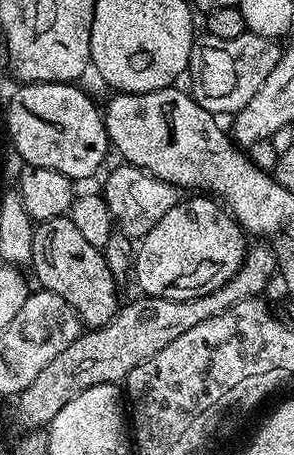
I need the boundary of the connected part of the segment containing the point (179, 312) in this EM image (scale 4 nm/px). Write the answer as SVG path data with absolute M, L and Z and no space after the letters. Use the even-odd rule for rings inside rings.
M250 246L245 253L245 262L241 264L235 277L228 279L222 287L203 297L194 299L137 297L134 303L129 303L126 307L124 304L110 323L86 330L75 341L71 341L71 345L67 345L67 349L63 349L63 353L59 353L59 357L55 357L55 361L50 361L43 369L43 373L39 373L39 377L35 377L35 381L31 381L31 385L27 385L27 389L23 389L20 395L16 396L17 415L21 418L22 425L25 426L25 429L48 428L55 413L59 413L59 409L63 409L63 405L67 405L67 401L75 401L75 397L79 397L79 393L87 393L87 389L104 383L120 384L131 373L131 369L135 369L135 365L143 365L143 361L147 361L147 357L155 357L155 353L159 353L159 349L171 345L171 341L175 341L175 337L187 333L187 329L199 325L199 321L207 321L207 317L215 317L219 313L230 311L244 299L258 298L262 294L261 290L268 285L269 278L272 275L274 278L277 270L277 257L268 246Z

